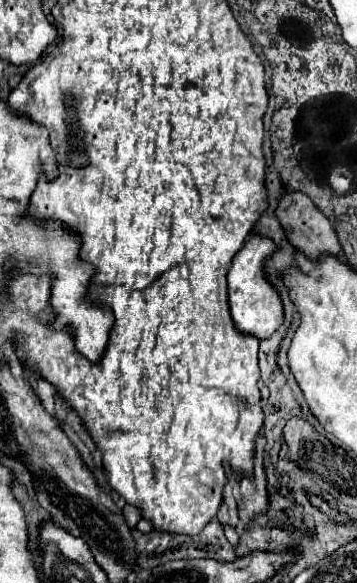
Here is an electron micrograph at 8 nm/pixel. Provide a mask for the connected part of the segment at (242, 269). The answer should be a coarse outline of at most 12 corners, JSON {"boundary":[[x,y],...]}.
{"boundary":[[251,235],[227,273],[239,331],[271,337],[285,319],[265,263],[277,245]]}

